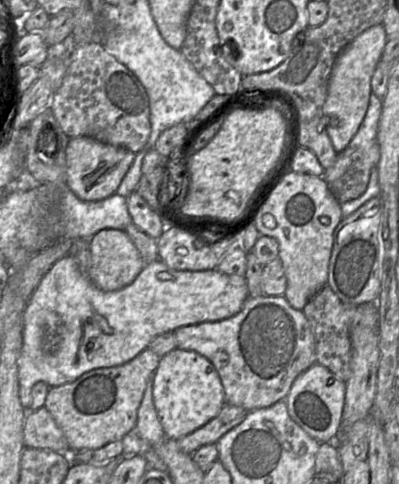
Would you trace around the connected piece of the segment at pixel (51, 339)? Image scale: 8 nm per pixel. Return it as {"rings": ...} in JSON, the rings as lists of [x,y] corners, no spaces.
{"rings":[[[67,255],[45,274],[23,312],[23,345],[18,359],[20,402],[26,410],[30,408],[32,388],[37,382],[44,382],[50,388],[62,386],[91,370],[128,363],[148,348],[155,337],[165,332],[231,318],[240,312],[248,297],[244,276],[226,275],[217,269],[177,271],[159,259],[146,264],[130,285],[121,290],[105,292],[83,274],[74,257]]]}

